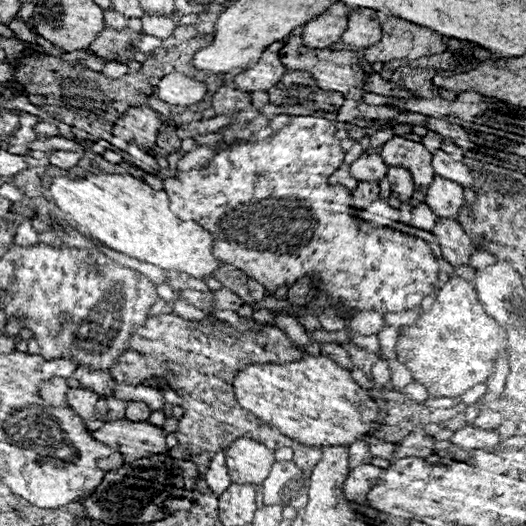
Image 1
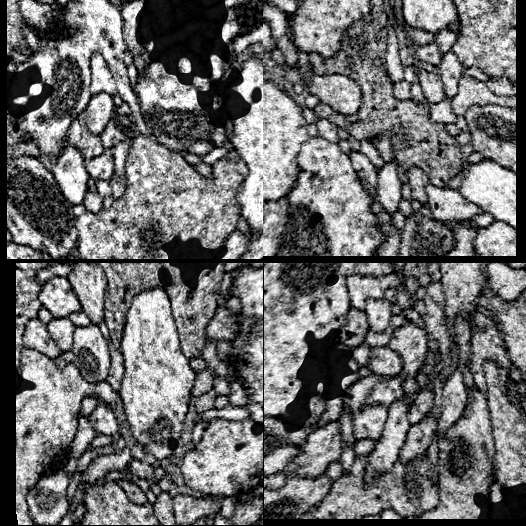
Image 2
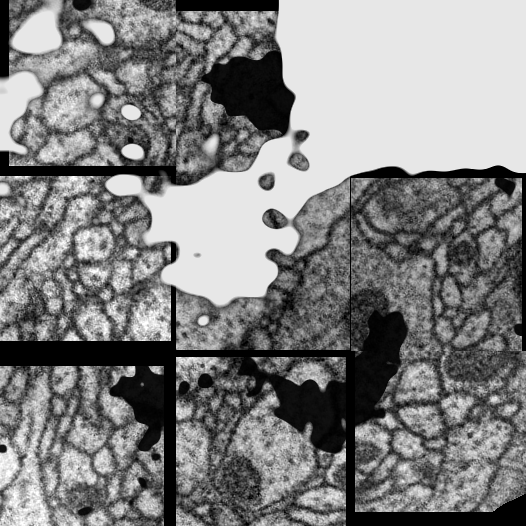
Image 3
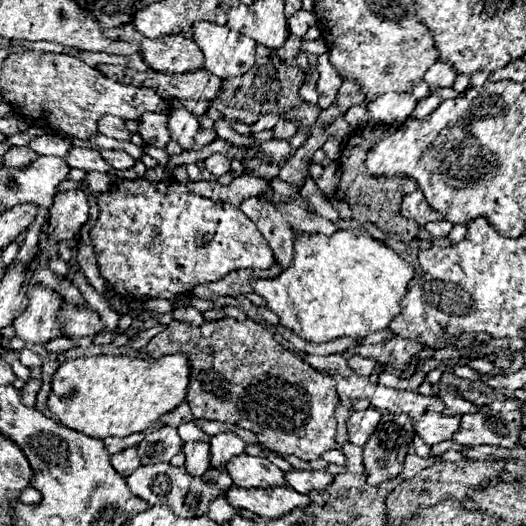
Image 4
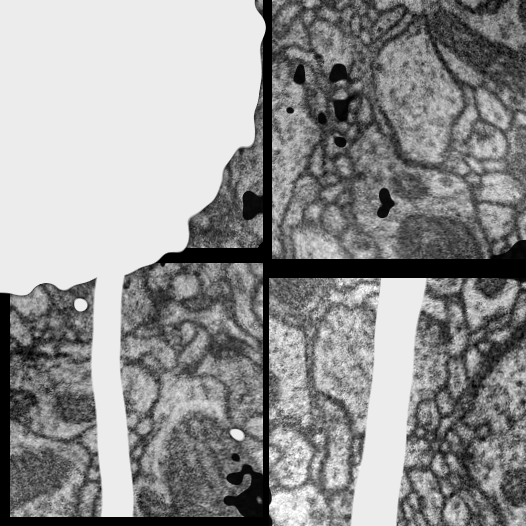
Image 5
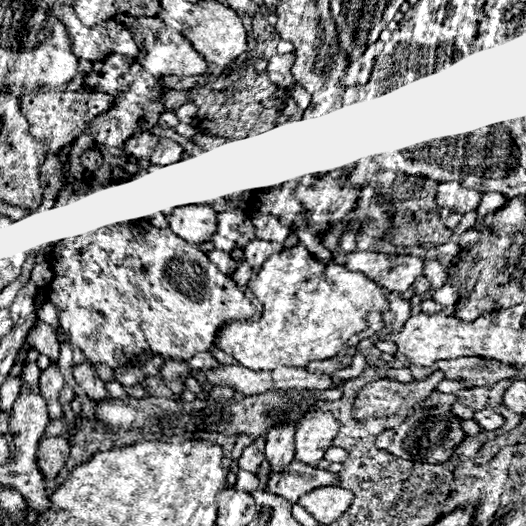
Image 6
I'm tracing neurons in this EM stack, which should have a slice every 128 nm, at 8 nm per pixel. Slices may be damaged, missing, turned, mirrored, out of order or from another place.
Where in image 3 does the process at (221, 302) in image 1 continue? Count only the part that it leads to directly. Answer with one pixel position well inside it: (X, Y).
(286, 280)

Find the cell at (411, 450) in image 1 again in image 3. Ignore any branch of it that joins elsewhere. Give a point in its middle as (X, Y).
(225, 519)

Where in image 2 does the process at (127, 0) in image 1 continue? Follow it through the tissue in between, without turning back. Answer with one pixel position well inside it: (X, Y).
(450, 68)

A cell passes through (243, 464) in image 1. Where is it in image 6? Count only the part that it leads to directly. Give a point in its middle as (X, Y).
(325, 504)

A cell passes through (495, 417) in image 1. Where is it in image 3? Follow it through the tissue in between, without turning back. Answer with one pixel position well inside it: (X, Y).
(148, 504)

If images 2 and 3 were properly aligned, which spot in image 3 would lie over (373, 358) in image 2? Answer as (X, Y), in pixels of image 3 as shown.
(113, 281)

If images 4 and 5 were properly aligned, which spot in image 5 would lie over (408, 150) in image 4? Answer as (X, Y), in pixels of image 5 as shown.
(187, 422)

